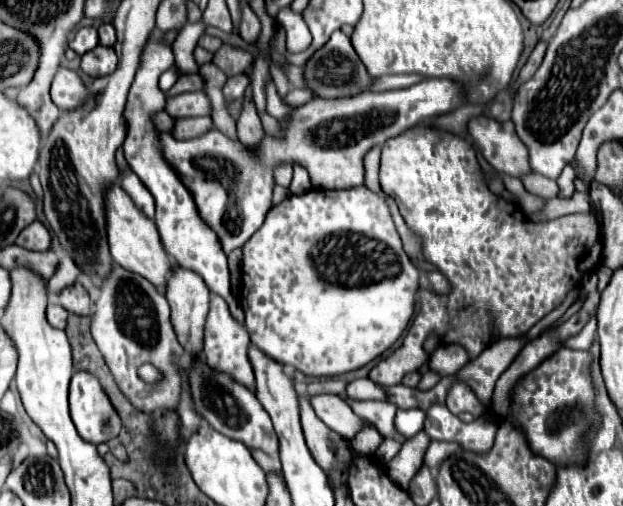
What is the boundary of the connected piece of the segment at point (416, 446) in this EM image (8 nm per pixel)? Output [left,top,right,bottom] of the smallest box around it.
[385,431,429,489]

